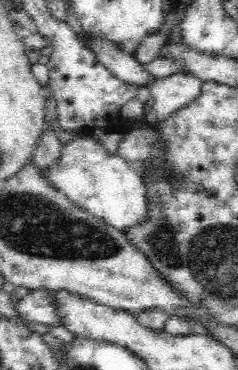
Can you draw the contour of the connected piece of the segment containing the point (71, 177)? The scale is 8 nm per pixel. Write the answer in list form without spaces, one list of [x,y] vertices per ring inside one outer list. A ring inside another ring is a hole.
[[[87,134],[70,141],[70,145],[62,147],[60,159],[53,167],[55,168],[42,171],[49,183],[68,197],[72,204],[76,204],[77,207],[86,210],[92,216],[104,220],[114,229],[123,232],[136,224],[139,226],[144,220],[147,222],[148,201],[150,200],[147,199],[147,187],[145,187],[144,178],[135,173],[135,170],[130,168],[130,165],[127,164],[123,157],[120,157],[118,154],[112,155],[108,153],[102,144],[87,137]]]

